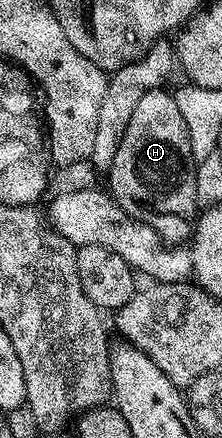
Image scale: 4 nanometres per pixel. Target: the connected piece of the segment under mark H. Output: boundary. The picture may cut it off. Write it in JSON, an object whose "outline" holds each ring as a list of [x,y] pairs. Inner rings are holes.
{"outline":[[[164,88],[152,89],[150,93],[143,95],[143,99],[139,99],[139,104],[131,115],[131,123],[127,123],[127,131],[123,131],[119,151],[115,151],[115,159],[107,171],[107,189],[117,206],[127,211],[129,217],[153,229],[165,245],[181,247],[192,238],[199,216],[197,161],[193,158],[187,124],[183,121],[174,94],[165,92]]]}

